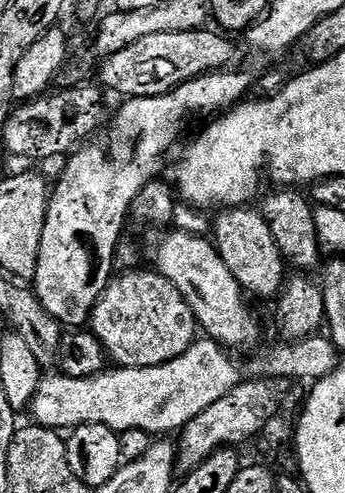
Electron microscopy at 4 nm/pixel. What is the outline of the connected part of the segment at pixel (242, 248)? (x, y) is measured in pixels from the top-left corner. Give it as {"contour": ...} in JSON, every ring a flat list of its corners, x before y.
{"contour":[[244,205,220,210,216,214,219,216,215,219,213,242,219,250,221,261,225,261,229,273,233,273,233,277,248,296,260,295,263,299,274,300,283,290,289,267,281,249,277,249,277,241,273,241,273,233,269,233,269,225,262,214,258,210,250,211,251,209]]}

